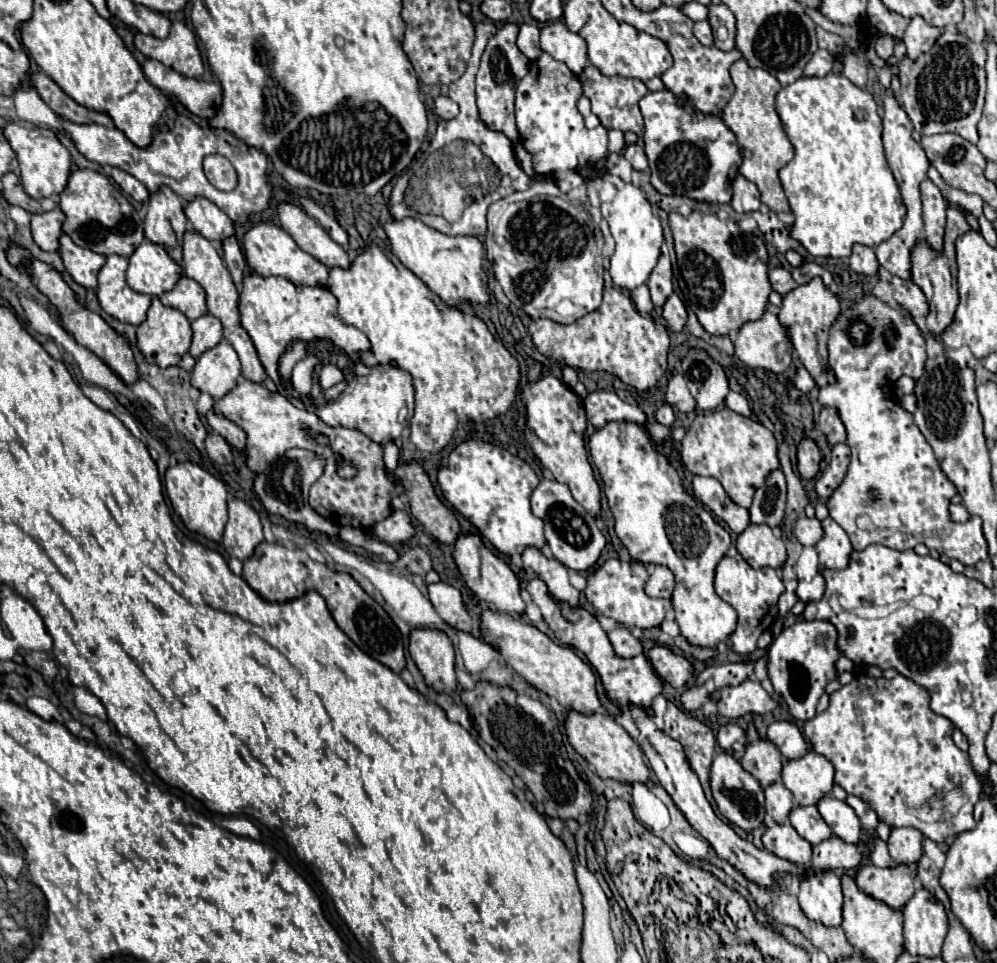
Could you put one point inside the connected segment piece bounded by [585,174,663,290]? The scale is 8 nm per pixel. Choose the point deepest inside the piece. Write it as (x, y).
(638, 235)

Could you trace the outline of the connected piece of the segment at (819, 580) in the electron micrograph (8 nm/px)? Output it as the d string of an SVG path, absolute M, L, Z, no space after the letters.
M817 574L811 582L805 582L805 580L799 580L799 586L797 586L797 596L801 602L809 602L809 600L819 600L825 592L825 580L821 574Z

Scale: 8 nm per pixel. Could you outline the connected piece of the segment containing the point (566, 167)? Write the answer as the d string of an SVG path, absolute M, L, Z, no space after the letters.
M541 54L539 60L531 64L529 74L519 82L515 90L515 116L517 116L517 130L521 134L521 144L533 156L535 172L551 176L561 192L569 192L583 184L583 176L577 172L579 166L593 166L607 154L607 128L593 128L589 130L583 122L583 116L577 110L577 100L583 94L579 78L567 70L567 66L547 54Z

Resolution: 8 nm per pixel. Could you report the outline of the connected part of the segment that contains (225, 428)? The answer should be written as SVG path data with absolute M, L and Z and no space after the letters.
M209 410L207 412L207 422L213 428L213 432L221 434L233 448L237 448L237 450L243 450L245 448L247 436L245 436L245 432L235 422L227 420L225 416L219 416L215 410Z

